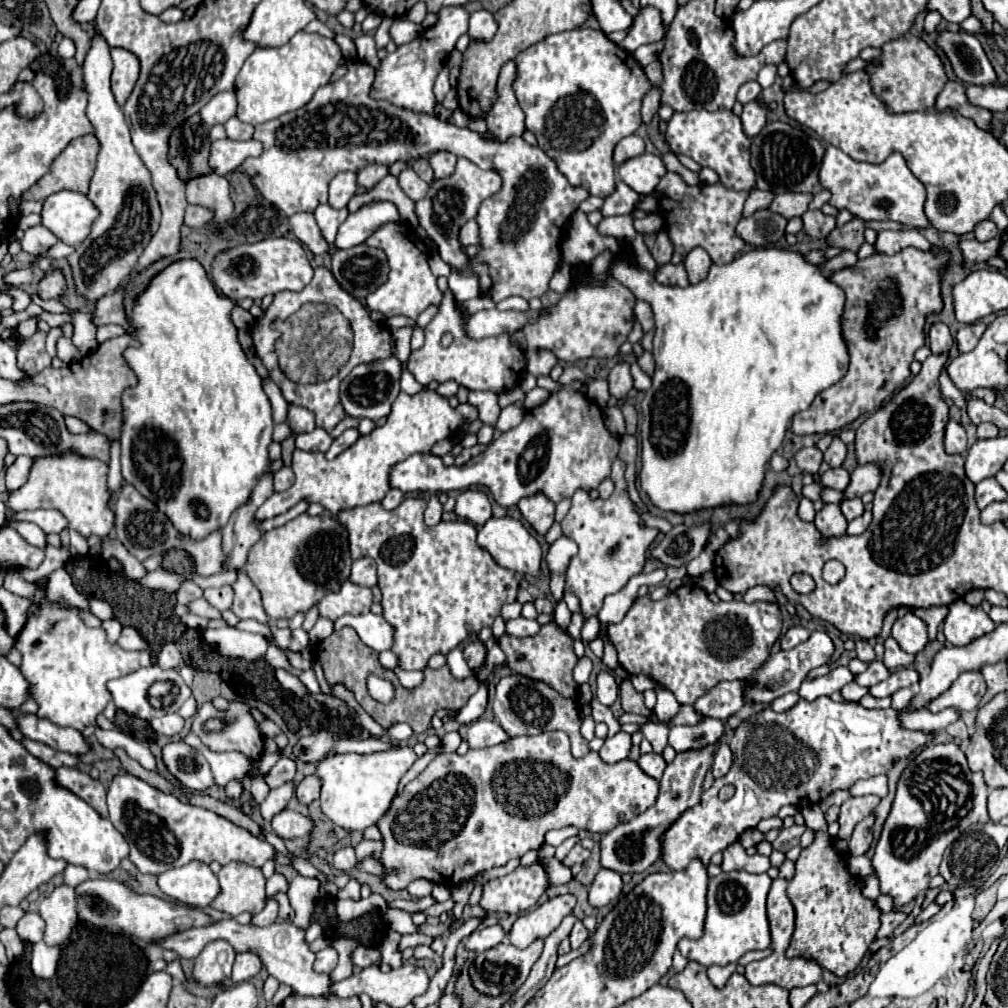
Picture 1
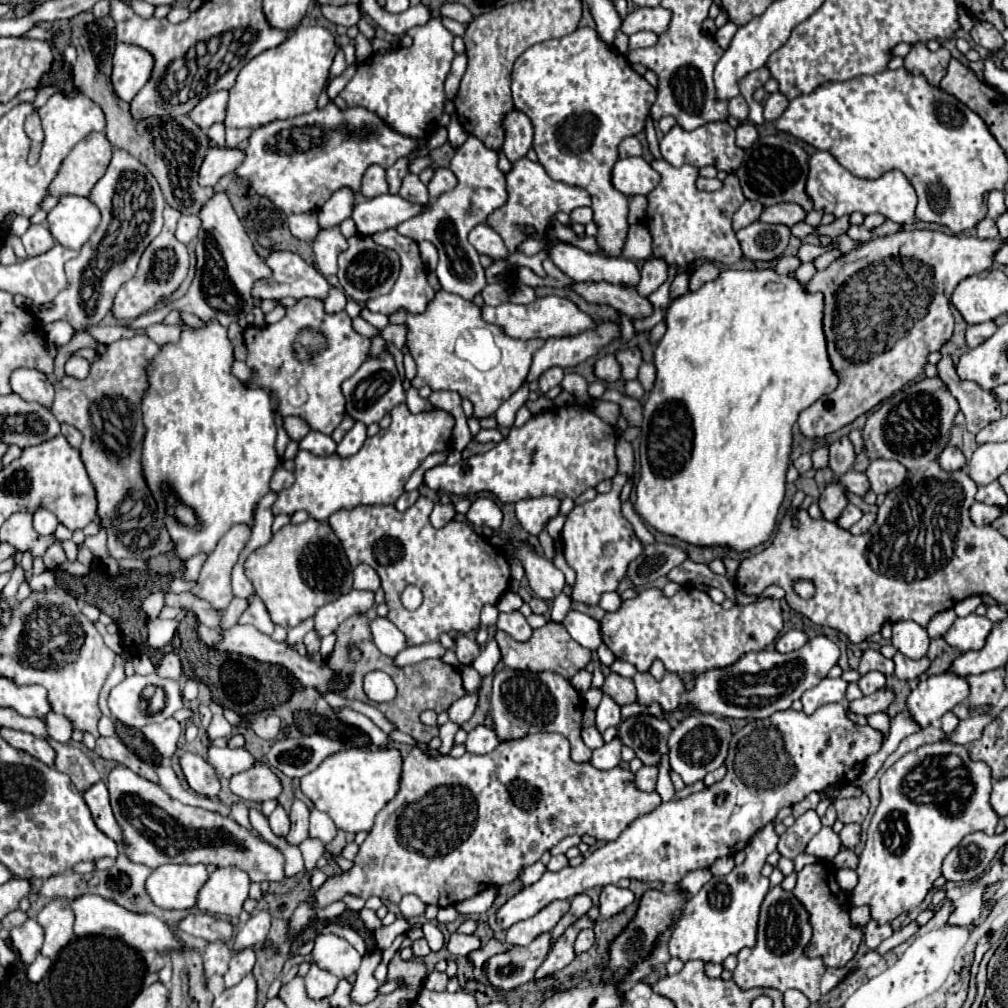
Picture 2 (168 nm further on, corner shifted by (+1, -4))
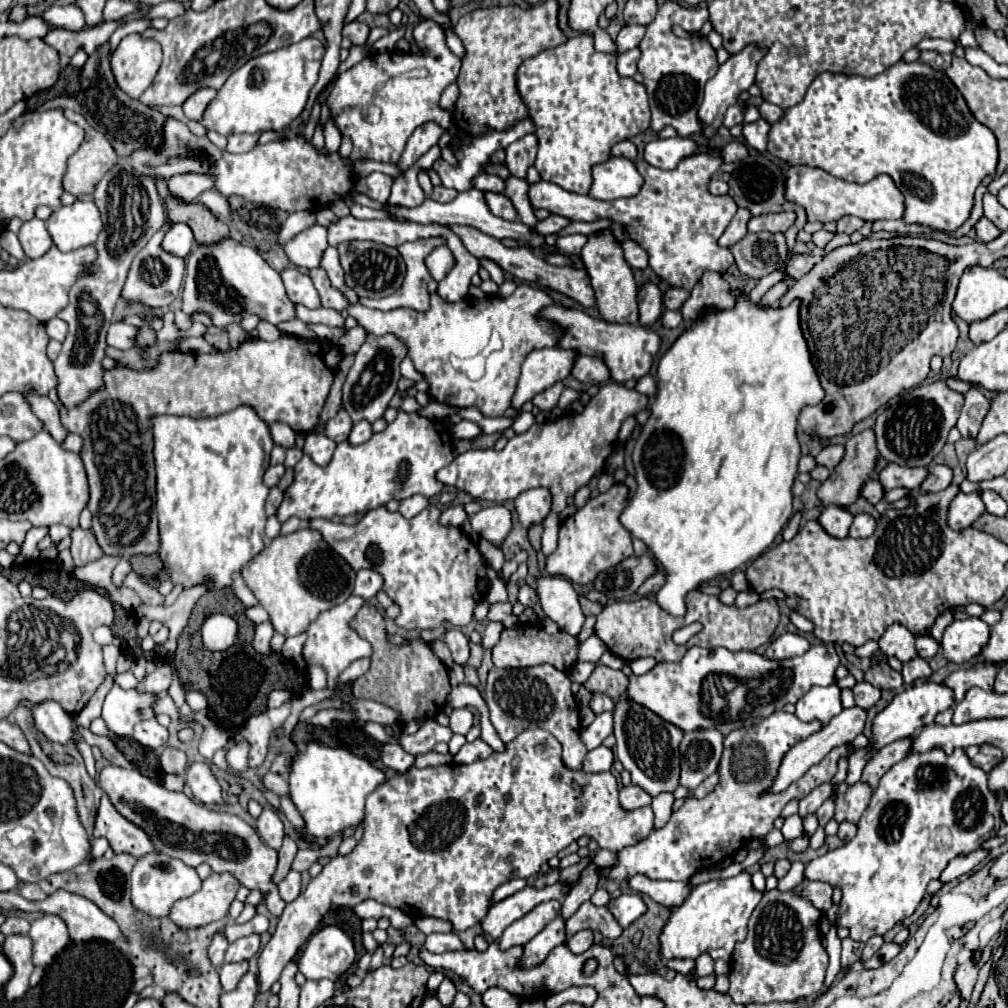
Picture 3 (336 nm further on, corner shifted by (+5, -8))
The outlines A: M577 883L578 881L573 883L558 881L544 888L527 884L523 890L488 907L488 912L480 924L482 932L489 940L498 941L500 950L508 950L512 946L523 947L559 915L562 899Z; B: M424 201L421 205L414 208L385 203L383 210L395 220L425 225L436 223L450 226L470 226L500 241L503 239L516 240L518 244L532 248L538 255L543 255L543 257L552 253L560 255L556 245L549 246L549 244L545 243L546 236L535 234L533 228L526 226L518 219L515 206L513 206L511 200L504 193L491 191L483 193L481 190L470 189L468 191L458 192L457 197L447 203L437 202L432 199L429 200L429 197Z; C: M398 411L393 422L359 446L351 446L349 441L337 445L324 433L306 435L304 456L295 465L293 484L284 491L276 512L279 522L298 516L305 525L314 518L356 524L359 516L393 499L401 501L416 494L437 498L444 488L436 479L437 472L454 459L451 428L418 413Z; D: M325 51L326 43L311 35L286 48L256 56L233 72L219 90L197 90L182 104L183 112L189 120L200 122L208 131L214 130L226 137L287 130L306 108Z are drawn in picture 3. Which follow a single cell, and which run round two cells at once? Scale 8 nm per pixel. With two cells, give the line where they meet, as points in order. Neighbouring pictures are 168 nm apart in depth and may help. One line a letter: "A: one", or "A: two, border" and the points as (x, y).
A: two, border (561, 901), (548, 899), (538, 903), (515, 919), (497, 938), (498, 940)
B: two, border (484, 193), (484, 201), (493, 213), (506, 219), (518, 219)
C: two, border (338, 445), (333, 450), (328, 462), (324, 465), (319, 465), (306, 453), (304, 454)
D: two, border (218, 90), (206, 106), (201, 116), (201, 122)

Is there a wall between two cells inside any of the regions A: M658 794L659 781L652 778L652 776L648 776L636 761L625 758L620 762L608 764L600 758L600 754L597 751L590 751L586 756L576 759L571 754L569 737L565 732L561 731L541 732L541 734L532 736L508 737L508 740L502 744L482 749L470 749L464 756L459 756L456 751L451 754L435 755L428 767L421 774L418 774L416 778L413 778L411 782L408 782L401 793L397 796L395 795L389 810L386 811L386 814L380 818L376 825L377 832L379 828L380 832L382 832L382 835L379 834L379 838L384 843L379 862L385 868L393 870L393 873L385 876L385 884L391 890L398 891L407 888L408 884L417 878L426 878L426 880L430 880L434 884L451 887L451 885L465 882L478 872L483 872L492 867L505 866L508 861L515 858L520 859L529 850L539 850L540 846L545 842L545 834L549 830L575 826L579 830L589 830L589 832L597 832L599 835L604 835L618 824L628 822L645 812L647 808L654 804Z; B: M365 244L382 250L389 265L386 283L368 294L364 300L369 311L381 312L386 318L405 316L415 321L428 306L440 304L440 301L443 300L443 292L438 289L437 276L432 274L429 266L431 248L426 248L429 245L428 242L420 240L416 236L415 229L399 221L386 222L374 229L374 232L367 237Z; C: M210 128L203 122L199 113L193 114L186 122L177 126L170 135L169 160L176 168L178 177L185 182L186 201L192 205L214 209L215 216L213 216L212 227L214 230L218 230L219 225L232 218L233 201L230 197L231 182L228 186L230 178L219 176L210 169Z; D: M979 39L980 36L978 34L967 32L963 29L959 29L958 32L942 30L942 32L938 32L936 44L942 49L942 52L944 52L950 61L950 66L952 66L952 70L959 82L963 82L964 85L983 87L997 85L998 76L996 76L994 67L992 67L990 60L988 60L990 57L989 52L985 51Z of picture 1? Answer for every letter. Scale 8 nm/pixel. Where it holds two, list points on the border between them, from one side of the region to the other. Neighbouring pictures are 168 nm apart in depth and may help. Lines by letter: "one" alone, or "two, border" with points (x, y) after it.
A: one
B: one
C: two, border (210, 172), (192, 176), (185, 183)
D: one

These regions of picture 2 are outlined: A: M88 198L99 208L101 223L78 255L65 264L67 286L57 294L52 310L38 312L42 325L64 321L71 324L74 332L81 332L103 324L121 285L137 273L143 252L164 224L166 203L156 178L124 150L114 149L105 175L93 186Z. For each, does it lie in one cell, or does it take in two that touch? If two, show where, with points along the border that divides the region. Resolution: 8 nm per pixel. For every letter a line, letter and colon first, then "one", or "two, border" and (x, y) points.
A: one

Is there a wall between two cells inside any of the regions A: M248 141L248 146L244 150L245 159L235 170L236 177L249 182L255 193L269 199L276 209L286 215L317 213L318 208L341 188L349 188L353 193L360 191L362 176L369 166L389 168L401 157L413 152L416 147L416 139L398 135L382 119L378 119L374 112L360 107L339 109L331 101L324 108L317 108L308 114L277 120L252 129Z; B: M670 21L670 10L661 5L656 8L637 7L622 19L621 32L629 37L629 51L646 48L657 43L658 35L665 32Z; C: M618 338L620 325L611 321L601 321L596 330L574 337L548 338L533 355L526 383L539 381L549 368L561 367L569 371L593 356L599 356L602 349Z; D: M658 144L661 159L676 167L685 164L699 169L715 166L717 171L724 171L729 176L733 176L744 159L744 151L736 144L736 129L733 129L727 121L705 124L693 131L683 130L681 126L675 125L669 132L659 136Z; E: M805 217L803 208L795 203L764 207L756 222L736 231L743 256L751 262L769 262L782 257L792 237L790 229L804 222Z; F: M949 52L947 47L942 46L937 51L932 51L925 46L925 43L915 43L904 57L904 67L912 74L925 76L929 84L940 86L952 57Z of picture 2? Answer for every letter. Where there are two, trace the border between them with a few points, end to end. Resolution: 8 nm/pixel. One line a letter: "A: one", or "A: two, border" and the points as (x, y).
A: one
B: two, border (657, 35), (650, 30), (641, 30), (628, 36)
C: one
D: one
E: two, border (758, 220), (781, 223), (790, 228)
F: one

